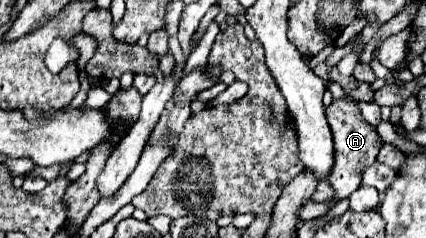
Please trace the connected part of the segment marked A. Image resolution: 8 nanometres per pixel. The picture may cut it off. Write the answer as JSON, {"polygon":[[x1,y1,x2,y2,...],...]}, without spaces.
{"polygon":[[351,95,333,99,333,103,327,105,325,111,327,111,327,121,331,125,331,131,333,131,333,141,335,141,335,165,333,165,333,171,327,177,327,181,337,191,335,199,345,199,361,185,363,169,369,167,369,163,377,161,383,141,381,141,379,133,375,131,375,127,363,119,359,103]]}

